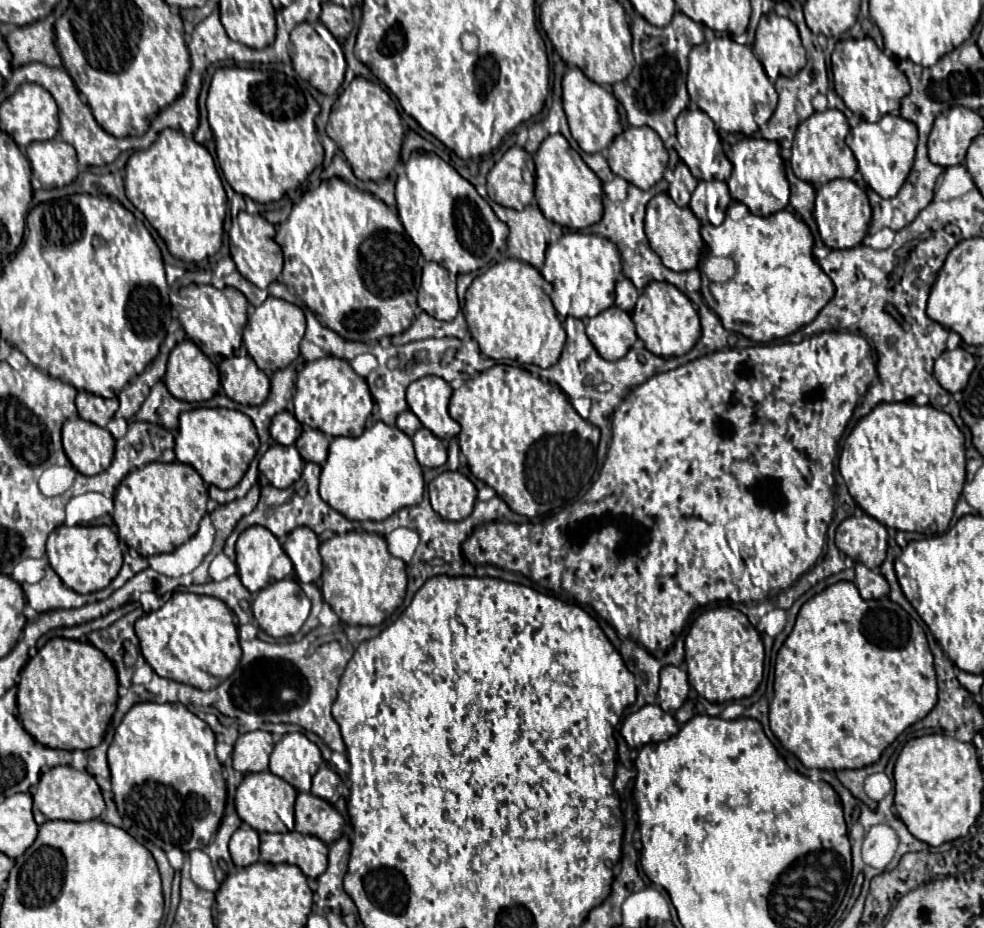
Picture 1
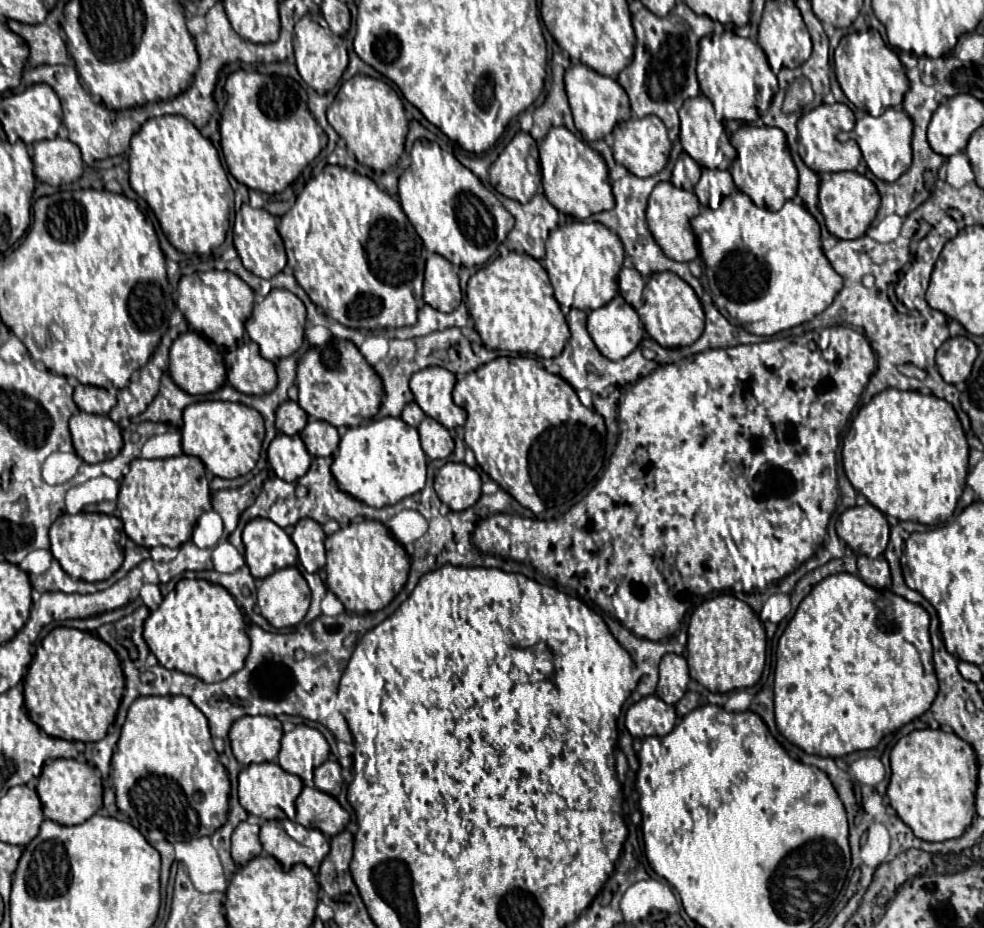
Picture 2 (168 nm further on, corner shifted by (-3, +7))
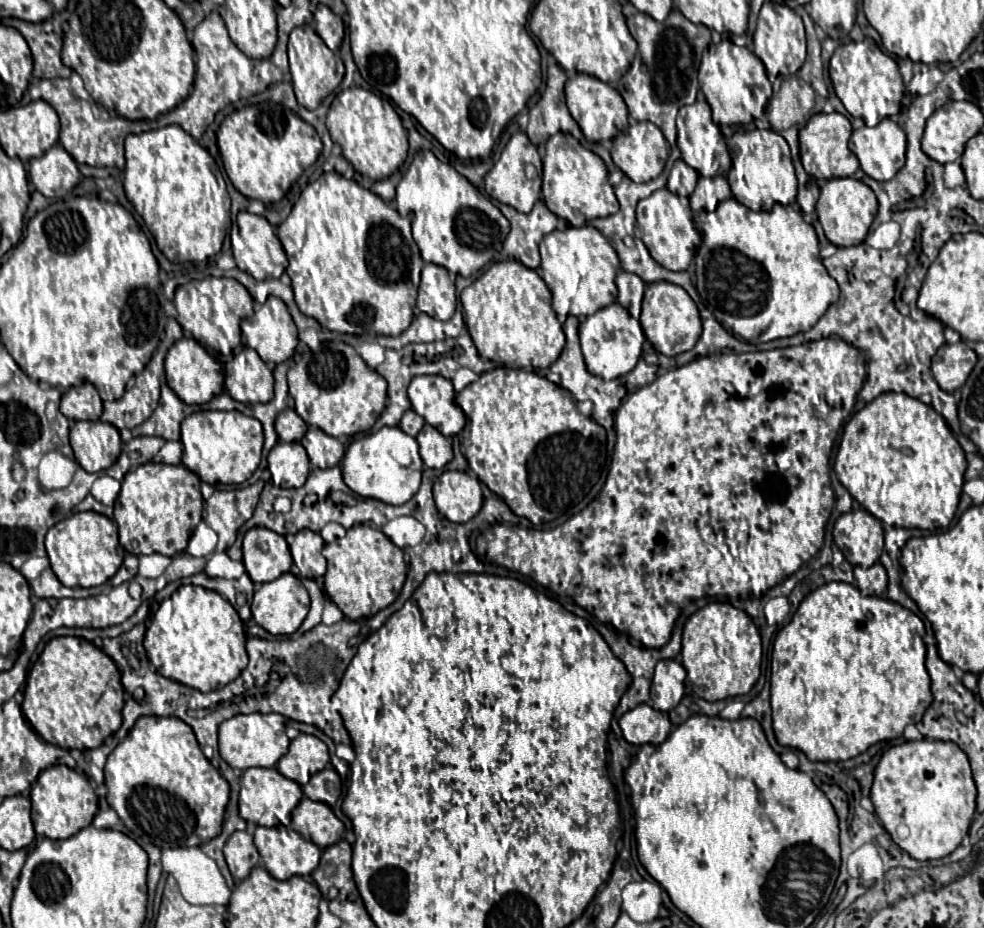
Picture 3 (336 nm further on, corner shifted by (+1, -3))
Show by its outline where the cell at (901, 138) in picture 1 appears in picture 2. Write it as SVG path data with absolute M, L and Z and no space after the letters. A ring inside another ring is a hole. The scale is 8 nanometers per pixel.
M887 108L883 112L883 116L869 116L865 114L863 118L857 120L855 128L853 128L853 138L859 144L861 152L863 152L863 160L867 162L869 170L885 180L885 182L895 182L909 166L911 166L911 134L913 134L913 122L907 116L907 112L897 110L897 108Z

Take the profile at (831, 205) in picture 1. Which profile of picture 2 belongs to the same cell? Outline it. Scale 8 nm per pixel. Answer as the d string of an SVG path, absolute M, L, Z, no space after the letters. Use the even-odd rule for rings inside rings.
M833 172L821 180L819 188L819 208L825 216L829 232L841 240L853 240L867 232L879 210L879 192L875 184L861 176L859 172Z

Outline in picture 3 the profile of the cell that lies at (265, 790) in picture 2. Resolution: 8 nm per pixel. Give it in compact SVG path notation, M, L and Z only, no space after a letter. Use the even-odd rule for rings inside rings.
M249 768L241 776L239 790L239 814L243 820L257 826L289 826L291 810L303 798L303 790L297 782L283 778L275 768Z

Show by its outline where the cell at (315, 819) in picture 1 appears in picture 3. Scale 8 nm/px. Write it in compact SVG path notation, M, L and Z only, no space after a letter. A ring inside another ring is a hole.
M303 798L291 814L291 828L319 848L333 846L343 838L343 822L323 802Z

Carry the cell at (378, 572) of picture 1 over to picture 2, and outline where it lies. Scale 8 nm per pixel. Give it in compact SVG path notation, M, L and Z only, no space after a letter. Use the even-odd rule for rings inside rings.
M363 520L337 530L327 536L325 550L327 586L349 612L377 612L385 608L407 582L409 554L387 526L377 520Z

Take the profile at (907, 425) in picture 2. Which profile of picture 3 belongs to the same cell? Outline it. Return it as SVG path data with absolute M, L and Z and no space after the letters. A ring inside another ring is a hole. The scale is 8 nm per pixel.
M895 392L881 394L863 410L853 414L843 428L843 438L833 464L839 482L877 520L889 526L919 528L929 532L945 532L949 528L959 504L965 468L965 452L953 438L945 418L921 400Z

